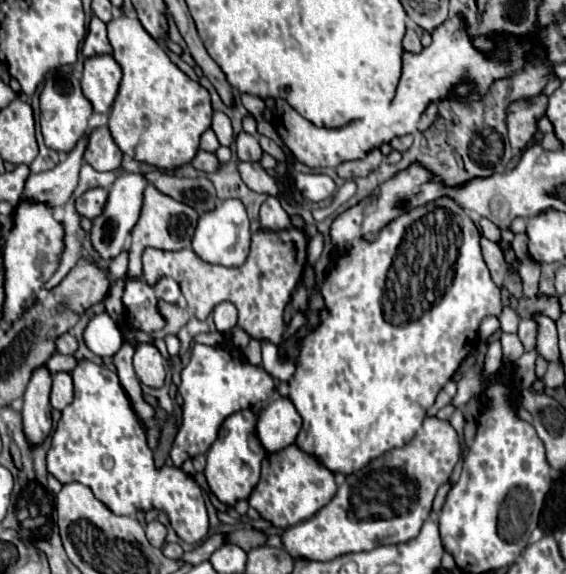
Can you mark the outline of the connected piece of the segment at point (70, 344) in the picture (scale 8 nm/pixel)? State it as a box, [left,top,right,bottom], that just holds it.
[56,333,78,355]

